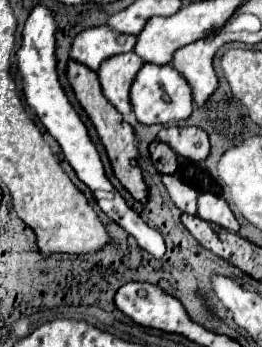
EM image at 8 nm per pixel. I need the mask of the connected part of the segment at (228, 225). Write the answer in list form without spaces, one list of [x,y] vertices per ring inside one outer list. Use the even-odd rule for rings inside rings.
[[[202,193],[198,197],[198,217],[206,219],[210,223],[216,223],[232,233],[238,233],[238,221],[234,213],[230,211],[228,203],[212,193]]]

